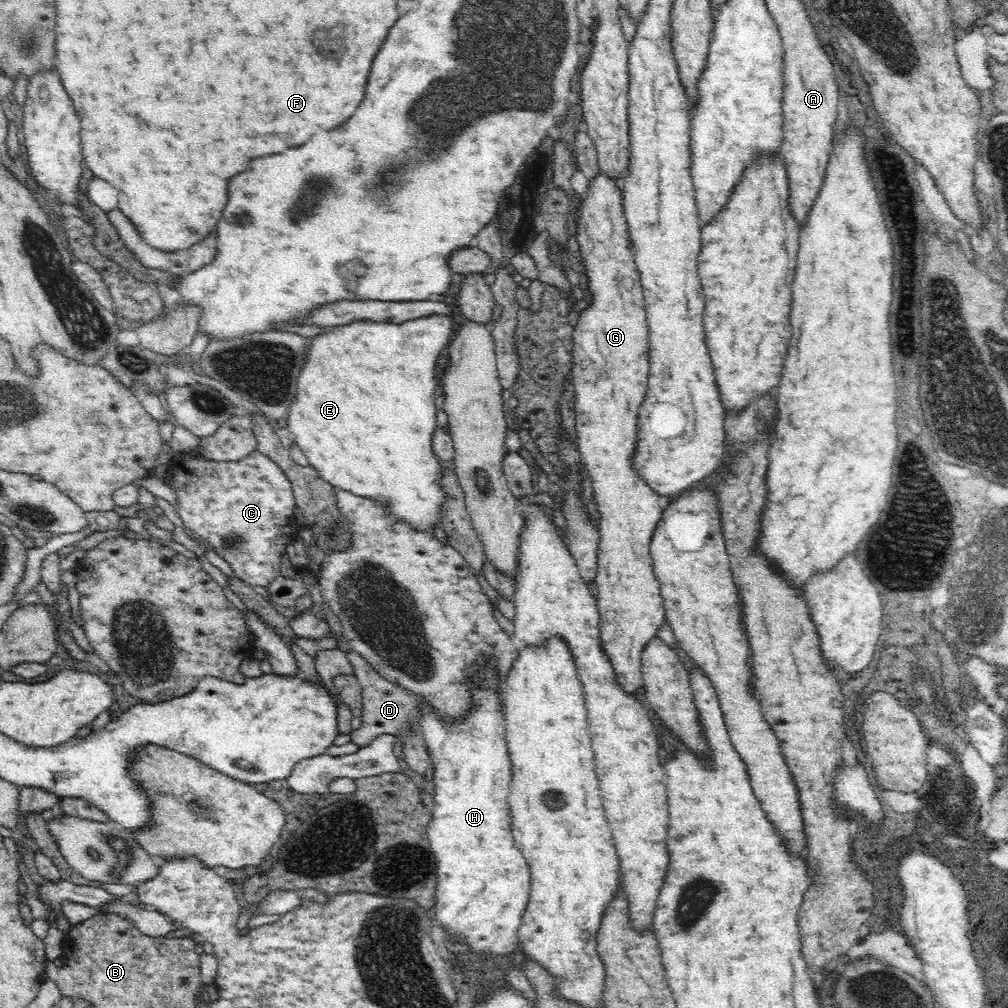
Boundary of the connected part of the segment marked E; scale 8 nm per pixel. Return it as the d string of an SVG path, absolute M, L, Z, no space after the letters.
M438 315L438 324L440 324L440 328L442 328L442 340L438 340L438 342L428 342L430 338L424 338L424 334L420 332L420 334L416 334L416 332L412 332L412 330L418 330L418 326L416 328L412 328L412 321L403 322L402 324L398 324L394 321L374 321L370 319L366 320L357 320L352 321L350 324L347 325L340 325L337 327L333 327L334 330L328 330L328 332L320 333L319 335L314 336L311 338L312 342L314 344L311 344L309 348L312 348L310 350L310 360L312 360L312 364L314 366L310 366L310 368L306 368L306 370L301 370L300 374L298 375L298 382L297 382L297 393L295 396L295 399L292 401L292 404L289 406L289 413L286 416L287 419L287 430L290 432L290 435L295 441L295 444L298 445L298 448L302 450L302 452L307 456L308 460L312 462L312 466L320 472L320 477L324 476L328 482L332 484L332 486L338 486L338 488L351 492L352 494L356 494L356 496L362 496L367 499L376 499L378 502L384 503L386 506L387 514L394 515L395 518L398 518L400 522L406 522L410 523L411 529L418 530L418 532L422 532L424 530L427 530L430 526L433 526L434 524L441 524L442 521L441 518L441 506L442 502L444 502L444 493L442 492L442 489L440 489L440 486L438 485L438 481L440 480L441 473L440 470L444 463L436 456L436 453L433 449L432 440L434 438L434 432L436 432L436 424L437 424L437 418L436 418L436 390L438 390L438 380L436 380L436 362L438 362L438 358L441 355L442 351L446 346L448 345L448 342L450 342L450 338L452 338L452 321L449 315Z

